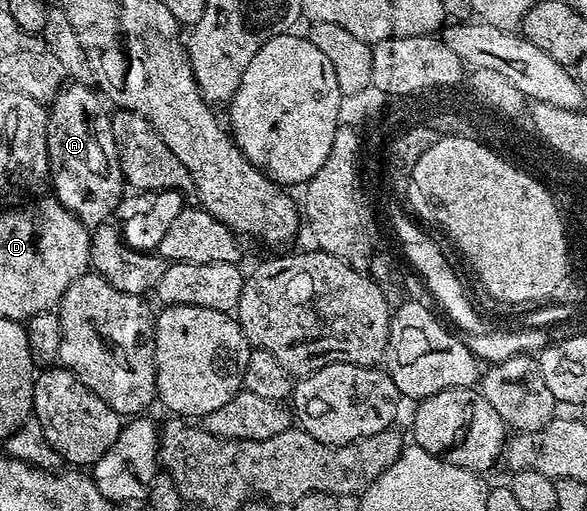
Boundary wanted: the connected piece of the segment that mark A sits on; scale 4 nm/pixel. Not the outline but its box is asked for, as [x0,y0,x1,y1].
[47,84,126,226]

